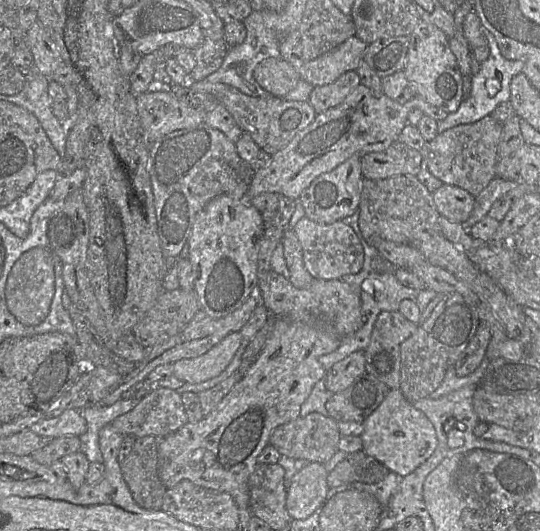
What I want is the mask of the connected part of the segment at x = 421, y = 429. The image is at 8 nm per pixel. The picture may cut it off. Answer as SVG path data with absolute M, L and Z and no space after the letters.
M390 388L380 405L364 421L364 431L360 435L362 450L382 463L389 471L406 476L424 463L435 451L438 440L434 426L425 414L409 402L399 388Z

